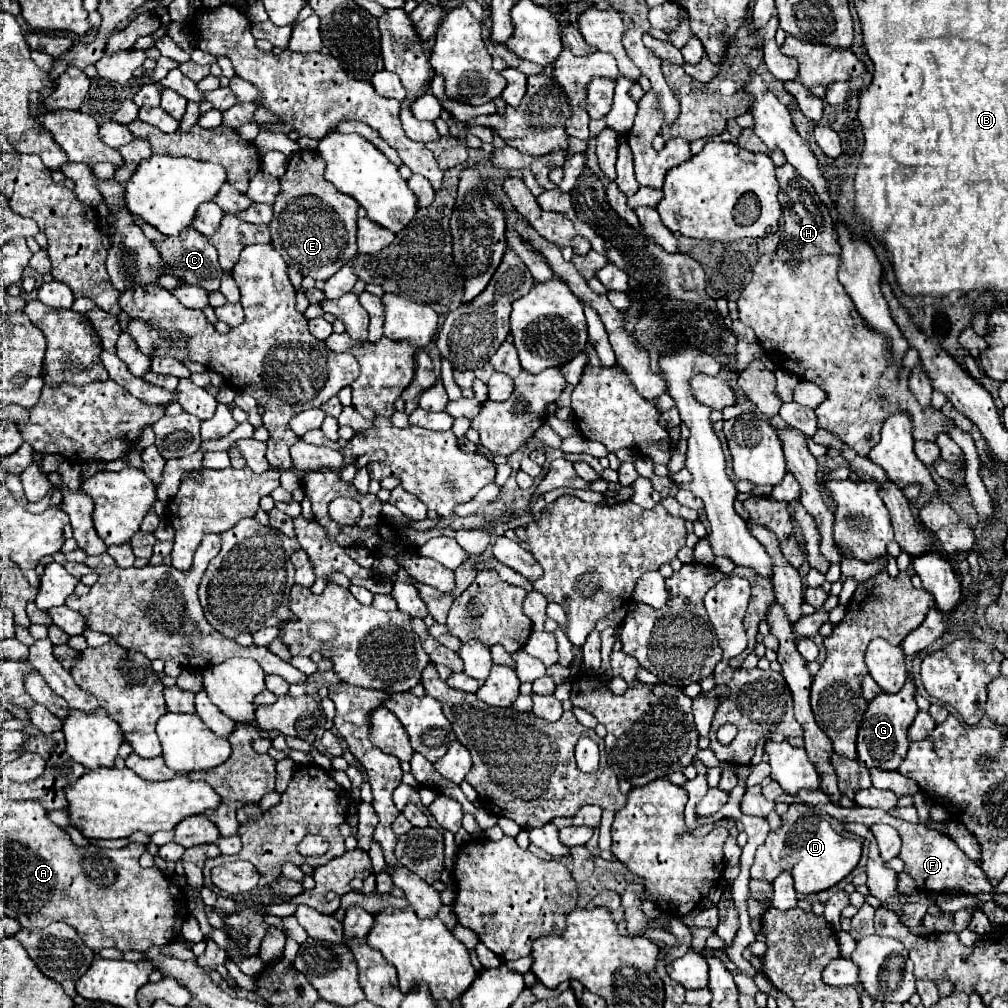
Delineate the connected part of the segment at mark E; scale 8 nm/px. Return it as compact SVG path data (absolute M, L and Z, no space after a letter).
M298 150L288 158L280 192L274 202L274 220L270 222L272 246L290 268L314 280L328 280L350 262L356 252L356 212L358 202L336 190L324 178L324 160L316 150Z

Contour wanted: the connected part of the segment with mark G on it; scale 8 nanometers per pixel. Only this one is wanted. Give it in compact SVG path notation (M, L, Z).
M914 678L904 684L904 688L896 694L878 694L874 700L868 702L868 708L864 712L864 720L858 730L858 760L866 768L882 768L882 770L896 770L900 762L906 756L908 750L908 726L914 722L914 716L918 712L916 700L914 700Z

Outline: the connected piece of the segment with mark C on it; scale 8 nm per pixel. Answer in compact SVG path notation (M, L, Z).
M188 228L182 236L166 236L164 240L152 242L166 264L186 284L196 284L208 292L220 288L222 268L218 264L216 248L206 236Z

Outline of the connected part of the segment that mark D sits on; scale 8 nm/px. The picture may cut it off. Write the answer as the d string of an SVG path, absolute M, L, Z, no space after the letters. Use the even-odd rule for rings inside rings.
M794 802L794 804L790 804L788 812L782 816L782 826L776 832L770 832L766 842L756 850L756 858L754 858L754 864L750 868L750 874L752 874L752 878L772 882L774 876L778 876L778 872L790 870L792 878L794 878L796 892L798 894L812 894L812 892L826 890L826 888L838 884L842 878L846 878L856 868L860 854L862 854L862 842L860 840L844 838L842 834L832 830L828 820L824 820L820 814L808 814L806 804Z

